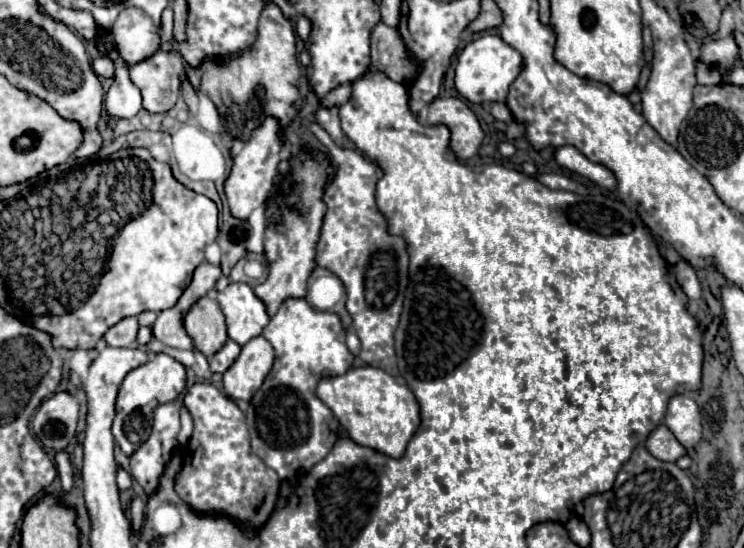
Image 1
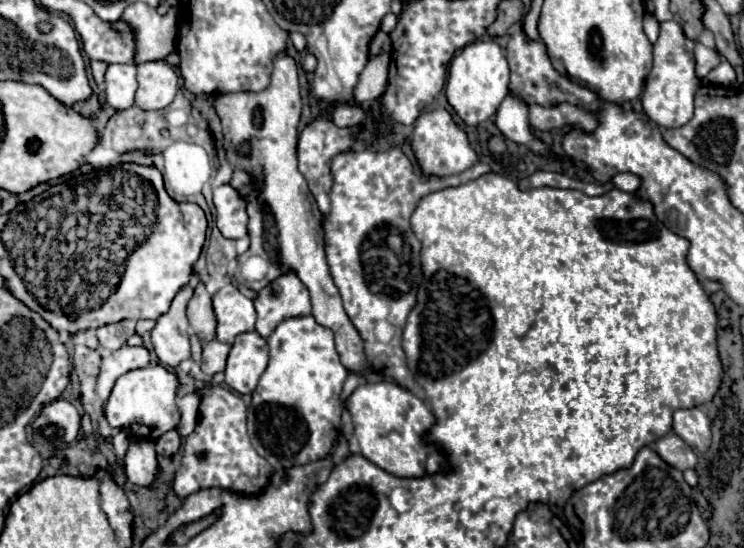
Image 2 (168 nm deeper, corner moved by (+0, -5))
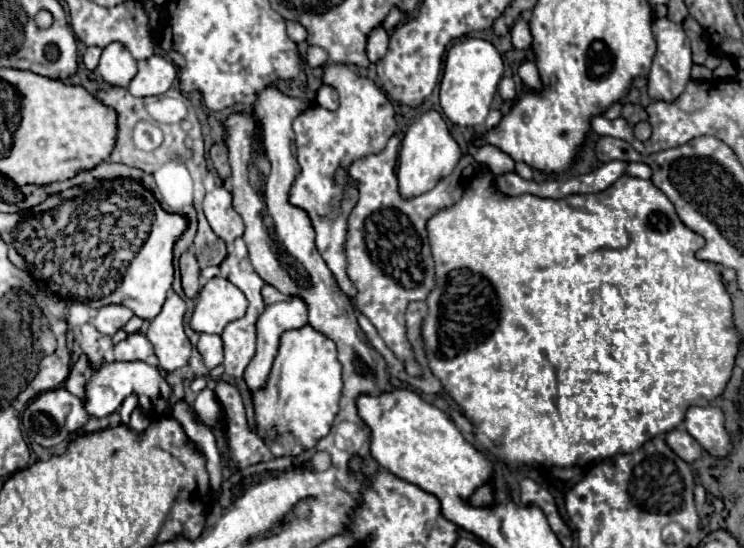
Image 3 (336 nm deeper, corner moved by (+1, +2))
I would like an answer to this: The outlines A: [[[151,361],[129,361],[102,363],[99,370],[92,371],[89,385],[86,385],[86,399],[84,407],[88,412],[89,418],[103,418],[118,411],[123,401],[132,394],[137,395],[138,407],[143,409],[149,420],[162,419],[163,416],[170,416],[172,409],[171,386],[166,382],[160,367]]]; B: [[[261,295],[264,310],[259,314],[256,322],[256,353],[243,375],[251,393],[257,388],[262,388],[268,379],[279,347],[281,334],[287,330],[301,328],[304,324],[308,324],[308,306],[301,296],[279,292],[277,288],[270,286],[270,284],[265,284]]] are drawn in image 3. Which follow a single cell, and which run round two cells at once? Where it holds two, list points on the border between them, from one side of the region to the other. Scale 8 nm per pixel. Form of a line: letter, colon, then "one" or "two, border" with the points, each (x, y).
A: one
B: one

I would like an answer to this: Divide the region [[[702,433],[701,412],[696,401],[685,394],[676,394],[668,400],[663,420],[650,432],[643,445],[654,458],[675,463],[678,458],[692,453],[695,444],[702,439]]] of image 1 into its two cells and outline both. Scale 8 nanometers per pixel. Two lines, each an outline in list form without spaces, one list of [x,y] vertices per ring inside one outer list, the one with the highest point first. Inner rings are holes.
[[[676,394],[668,400],[667,410],[661,421],[674,434],[688,453],[702,439],[701,412],[693,398]]]
[[[663,423],[650,432],[643,445],[649,454],[664,462],[675,463],[678,458],[689,454]]]

